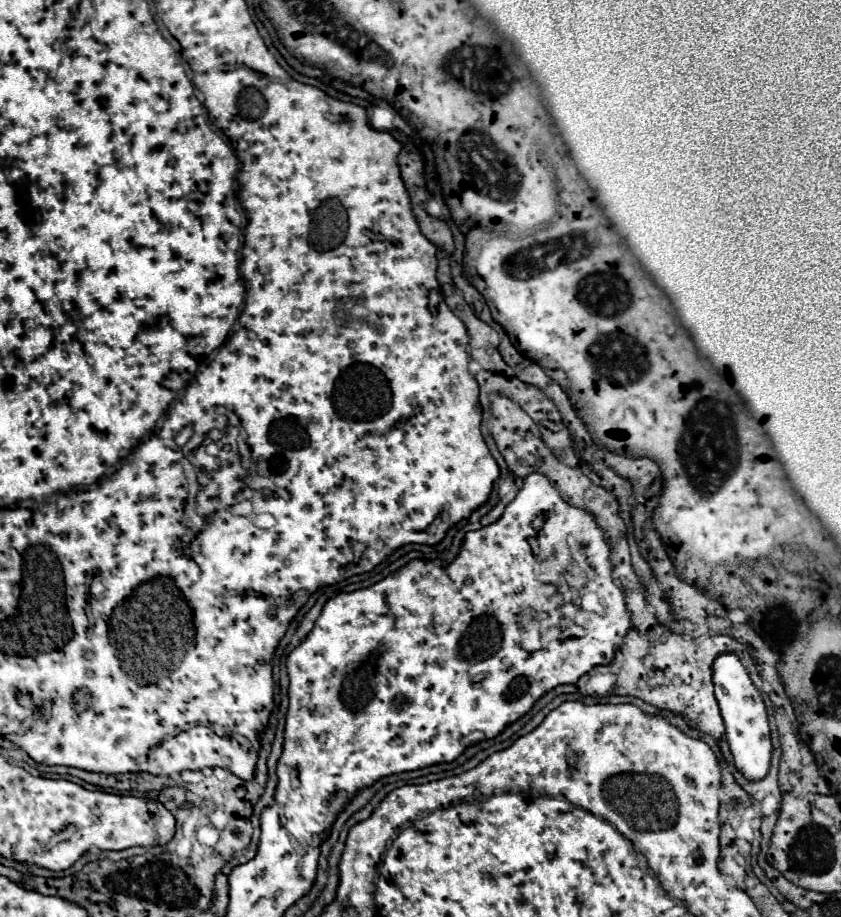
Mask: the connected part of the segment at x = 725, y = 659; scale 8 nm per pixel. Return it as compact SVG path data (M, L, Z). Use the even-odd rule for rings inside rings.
M724 652L714 658L712 664L712 682L714 682L714 694L726 724L726 740L734 754L736 768L748 778L748 780L760 780L764 774L768 774L770 768L770 754L772 754L772 742L770 742L770 728L768 728L768 714L764 700L754 686L754 682L748 676L746 666L734 652Z

